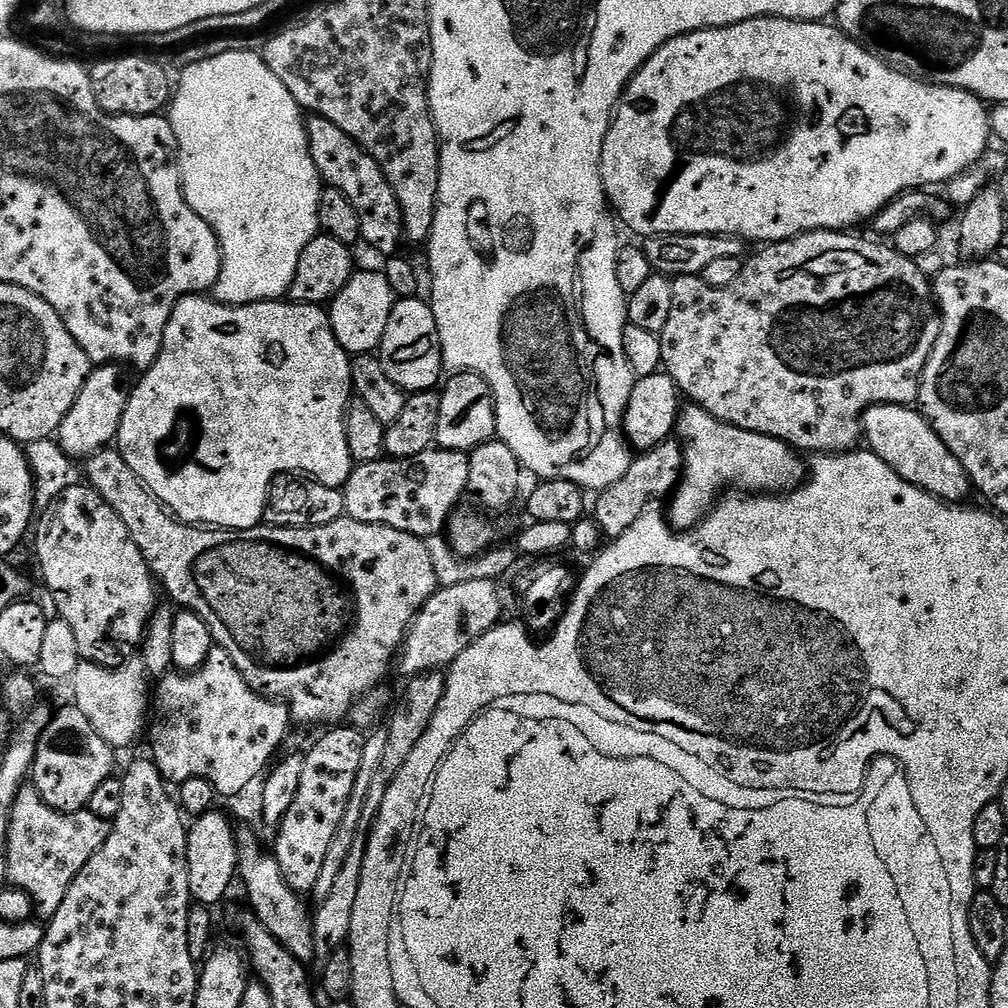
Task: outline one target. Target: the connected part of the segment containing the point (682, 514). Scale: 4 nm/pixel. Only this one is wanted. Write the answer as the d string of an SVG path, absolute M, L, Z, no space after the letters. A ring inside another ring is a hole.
M688 407L681 411L678 421L678 436L684 450L684 474L670 497L672 509L666 512L673 529L696 527L712 511L725 490L743 490L748 494L783 494L795 492L805 483L806 464L800 461L801 453L791 444L766 434L742 430L733 424L723 424L718 418L706 414L706 410Z

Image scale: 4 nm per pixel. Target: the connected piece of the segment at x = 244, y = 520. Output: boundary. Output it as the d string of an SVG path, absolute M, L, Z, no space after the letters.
M204 294L183 296L174 306L158 358L141 375L144 377L137 382L136 389L131 389L126 414L122 414L122 426L118 430L115 443L122 458L126 458L126 466L130 466L134 474L138 474L138 478L144 481L144 485L176 519L183 520L185 524L244 532L248 528L257 527L263 521L275 476L280 476L283 472L304 472L300 474L307 474L311 479L339 489L343 489L344 483L350 478L354 465L350 446L346 444L344 415L348 413L348 401L354 396L352 361L350 354L340 345L334 334L333 317L328 317L321 305L297 304L279 299L243 304L235 308L232 304L221 304L215 298L207 300L208 298Z

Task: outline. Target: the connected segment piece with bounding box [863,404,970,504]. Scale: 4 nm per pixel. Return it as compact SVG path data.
M875 404L864 411L863 439L868 440L867 447L890 470L894 470L906 482L918 486L923 492L946 500L950 504L960 504L970 493L970 481L962 462L950 454L946 442L924 419L915 407L903 404Z

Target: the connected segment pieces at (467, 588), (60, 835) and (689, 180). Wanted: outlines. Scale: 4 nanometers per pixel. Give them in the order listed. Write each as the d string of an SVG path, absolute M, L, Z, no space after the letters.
M468 581L448 587L437 587L435 594L422 606L412 621L404 646L398 656L398 672L404 678L421 676L423 672L447 669L475 640L501 623L505 615L497 581Z
M34 786L18 790L14 806L10 810L8 831L8 883L13 888L30 894L36 903L35 915L41 921L51 920L66 898L66 890L78 878L82 866L98 854L102 842L106 842L110 831L109 821L98 818L98 814L82 812L59 812L41 800Z
M759 16L746 22L731 24L725 28L703 28L697 32L691 32L685 36L674 38L666 42L653 56L636 71L628 87L624 89L624 94L620 98L619 105L613 115L612 125L606 134L606 142L602 146L602 158L600 159L600 173L604 183L604 193L608 195L609 205L614 209L619 223L628 228L633 228L640 235L640 238L650 236L661 236L662 234L714 234L715 236L739 236L745 242L757 240L757 245L767 246L777 244L783 240L789 240L795 236L800 236L803 232L827 232L829 230L852 230L859 220L864 222L871 221L873 216L877 216L884 207L894 198L898 198L904 192L914 192L917 190L931 189L931 184L947 185L948 181L955 176L961 176L968 168L974 167L980 157L989 151L988 140L993 139L992 122L990 119L990 108L985 101L973 92L963 92L961 88L947 88L941 84L930 84L926 80L918 80L914 76L909 76L906 72L892 67L891 64L881 60L879 56L863 48L856 40L852 40L845 32L841 32L839 27L832 22L817 22L814 20L787 20L781 16Z

